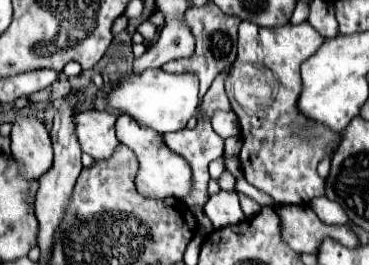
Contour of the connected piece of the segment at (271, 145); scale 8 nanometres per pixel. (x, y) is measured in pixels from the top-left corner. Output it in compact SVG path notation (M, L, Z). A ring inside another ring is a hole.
M252 22L240 24L238 58L234 64L262 64L262 70L270 70L278 84L272 104L266 96L270 88L262 92L262 96L256 96L254 106L246 106L244 100L240 104L236 96L230 100L242 130L242 148L238 158L246 180L274 198L276 204L308 204L312 198L324 196L324 184L316 166L326 156L332 156L342 140L340 134L308 120L298 110L298 98L302 92L300 66L322 46L322 42L324 38L308 22L296 26L284 24L280 28L260 28Z

